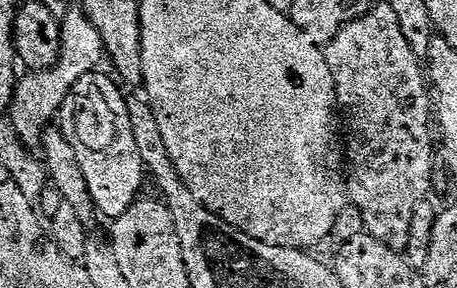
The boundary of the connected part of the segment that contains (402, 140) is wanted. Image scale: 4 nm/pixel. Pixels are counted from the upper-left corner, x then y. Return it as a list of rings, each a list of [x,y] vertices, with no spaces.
[[[359,19],[353,20],[352,31],[348,35],[336,35],[334,43],[336,47],[328,47],[326,54],[336,72],[336,86],[339,94],[352,106],[352,127],[356,130],[356,144],[350,147],[350,203],[353,208],[360,210],[364,218],[363,230],[373,235],[378,241],[390,245],[394,250],[403,252],[404,246],[412,239],[412,222],[416,219],[416,210],[424,203],[424,198],[432,191],[432,174],[436,171],[436,135],[432,132],[432,95],[428,92],[428,83],[424,80],[424,67],[420,64],[421,56],[412,47],[410,38],[404,32],[402,25],[396,27],[399,19],[368,19],[368,23],[362,23]]]

